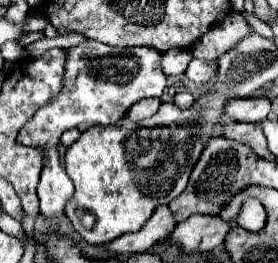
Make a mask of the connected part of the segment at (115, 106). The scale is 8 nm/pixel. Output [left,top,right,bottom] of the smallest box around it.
[17,40,167,218]

